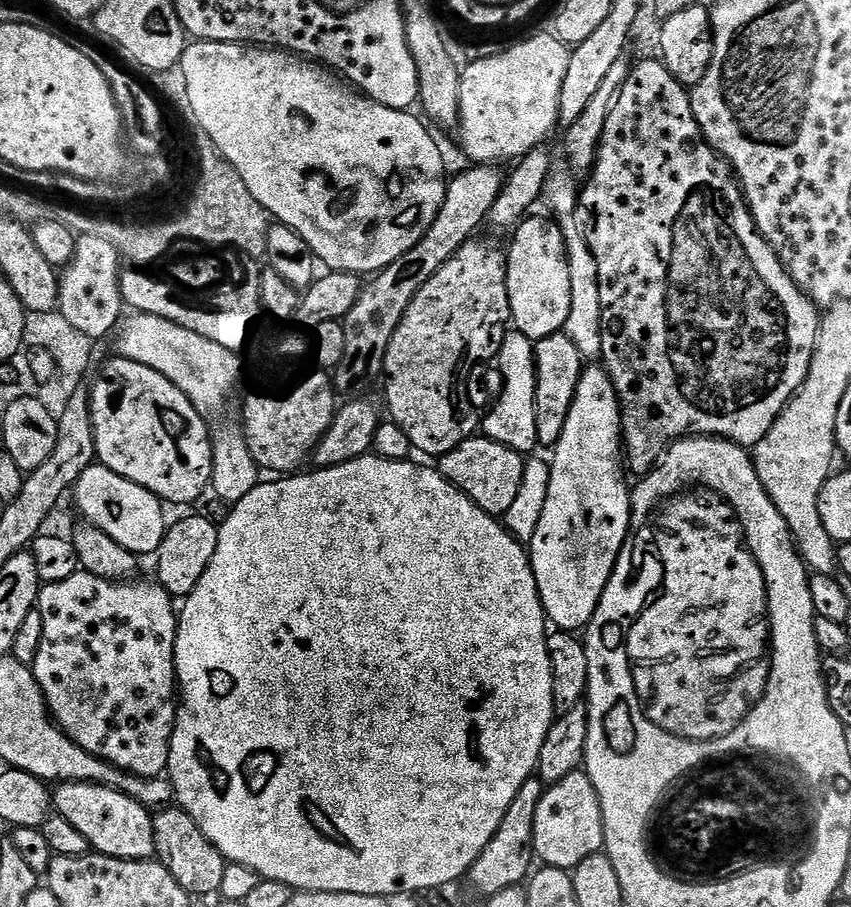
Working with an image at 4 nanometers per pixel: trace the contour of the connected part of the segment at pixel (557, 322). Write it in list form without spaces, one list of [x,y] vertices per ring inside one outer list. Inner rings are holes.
[[[529,215],[520,221],[511,233],[512,245],[507,245],[508,258],[508,297],[512,311],[511,323],[515,331],[522,333],[526,338],[538,341],[550,338],[555,332],[564,331],[564,323],[570,315],[570,262],[566,258],[566,242],[555,219],[547,215]]]

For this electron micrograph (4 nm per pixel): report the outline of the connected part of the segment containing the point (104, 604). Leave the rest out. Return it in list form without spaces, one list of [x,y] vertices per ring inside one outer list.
[[[77,570],[66,582],[54,582],[45,584],[40,590],[38,610],[42,614],[42,644],[38,646],[38,658],[34,658],[31,670],[38,686],[44,695],[44,702],[57,726],[63,730],[82,750],[89,752],[91,756],[97,756],[99,760],[105,760],[107,764],[113,764],[123,772],[129,772],[141,778],[154,778],[164,776],[168,771],[168,755],[170,754],[170,742],[172,741],[172,724],[176,720],[177,701],[174,697],[178,692],[176,682],[176,622],[177,609],[172,609],[173,597],[169,596],[166,589],[159,583],[147,584],[144,580],[128,578],[123,582],[98,578],[94,574],[83,570]]]

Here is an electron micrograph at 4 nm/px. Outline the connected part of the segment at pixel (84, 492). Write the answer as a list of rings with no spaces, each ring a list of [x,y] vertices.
[[[93,462],[78,478],[74,486],[76,504],[87,523],[98,530],[110,534],[118,546],[136,553],[137,557],[151,557],[160,549],[160,543],[166,531],[164,520],[165,505],[150,490],[114,474],[114,470],[105,468],[99,462]]]

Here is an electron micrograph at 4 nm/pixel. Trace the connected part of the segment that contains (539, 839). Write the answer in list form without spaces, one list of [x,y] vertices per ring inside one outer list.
[[[587,772],[566,774],[557,784],[545,787],[538,802],[538,814],[534,814],[532,850],[541,865],[567,870],[578,867],[595,852],[604,852],[602,806]]]

